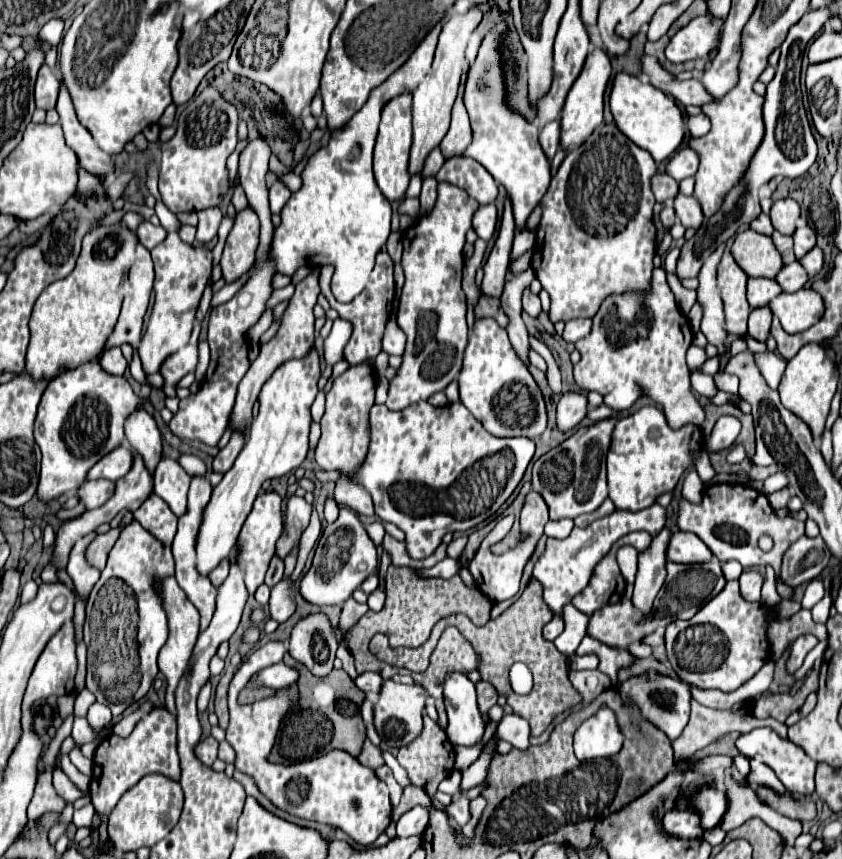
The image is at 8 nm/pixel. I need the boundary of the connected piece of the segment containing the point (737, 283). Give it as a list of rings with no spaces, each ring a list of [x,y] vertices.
[[[736,234],[727,241],[727,250],[721,258],[719,270],[717,270],[717,280],[719,280],[719,290],[723,296],[725,304],[725,326],[727,332],[735,336],[743,336],[747,330],[747,318],[751,314],[751,306],[747,302],[747,280],[749,276],[741,270],[741,266],[735,262],[731,254]]]

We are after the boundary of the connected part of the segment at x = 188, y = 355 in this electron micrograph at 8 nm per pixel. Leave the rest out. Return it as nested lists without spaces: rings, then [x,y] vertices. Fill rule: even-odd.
[[[193,344],[183,346],[183,350],[177,350],[175,354],[171,354],[171,358],[167,358],[167,362],[163,362],[161,366],[161,374],[165,378],[165,395],[167,398],[175,398],[175,384],[189,372],[195,372],[199,362],[199,350]]]

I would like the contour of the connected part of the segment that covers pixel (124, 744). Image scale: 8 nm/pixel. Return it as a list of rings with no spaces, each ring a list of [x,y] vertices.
[[[155,706],[145,718],[141,718],[131,732],[131,736],[107,736],[95,750],[93,758],[93,780],[89,786],[89,796],[97,812],[111,814],[119,798],[133,788],[147,774],[165,774],[169,778],[179,778],[179,758],[177,758],[177,716],[167,708]]]

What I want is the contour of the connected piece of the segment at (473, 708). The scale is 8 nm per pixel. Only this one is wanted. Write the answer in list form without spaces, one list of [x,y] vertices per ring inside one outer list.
[[[449,674],[445,682],[445,706],[449,716],[447,736],[461,746],[475,746],[485,734],[485,716],[477,706],[475,684],[461,674]]]

